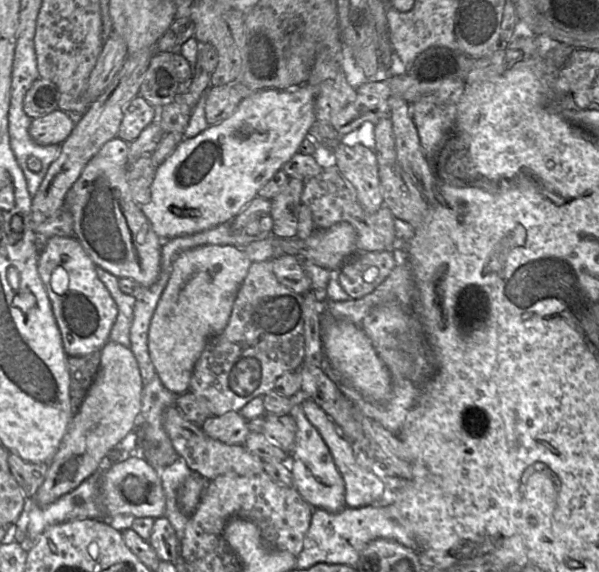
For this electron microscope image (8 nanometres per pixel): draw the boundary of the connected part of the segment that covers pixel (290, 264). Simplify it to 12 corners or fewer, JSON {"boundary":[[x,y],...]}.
{"boundary":[[296,256],[272,261],[274,274],[300,295],[312,280]]}

